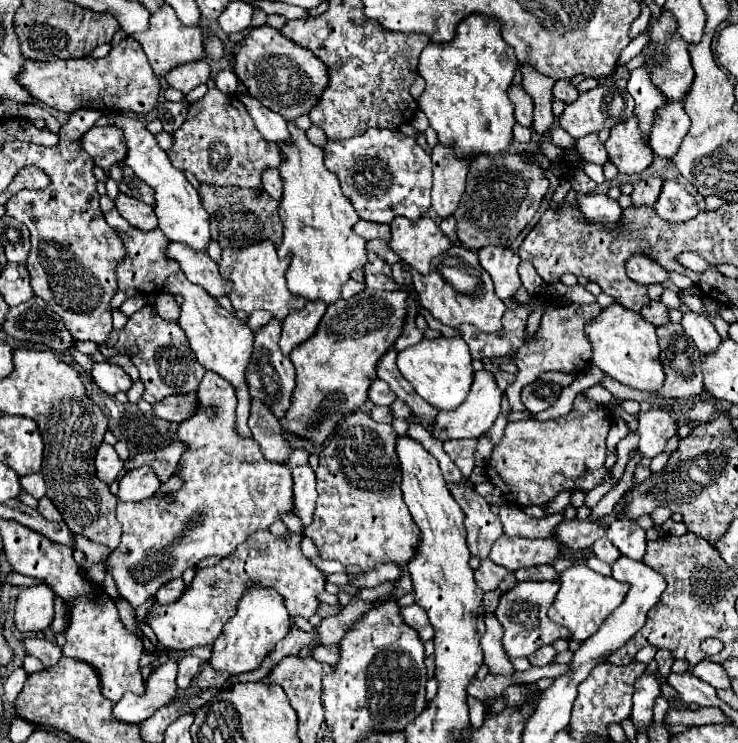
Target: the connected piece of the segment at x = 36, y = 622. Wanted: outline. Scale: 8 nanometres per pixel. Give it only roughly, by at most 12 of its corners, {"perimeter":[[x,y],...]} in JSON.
{"perimeter":[[24,588],[14,624],[22,634],[42,632],[54,618],[54,592]]}

